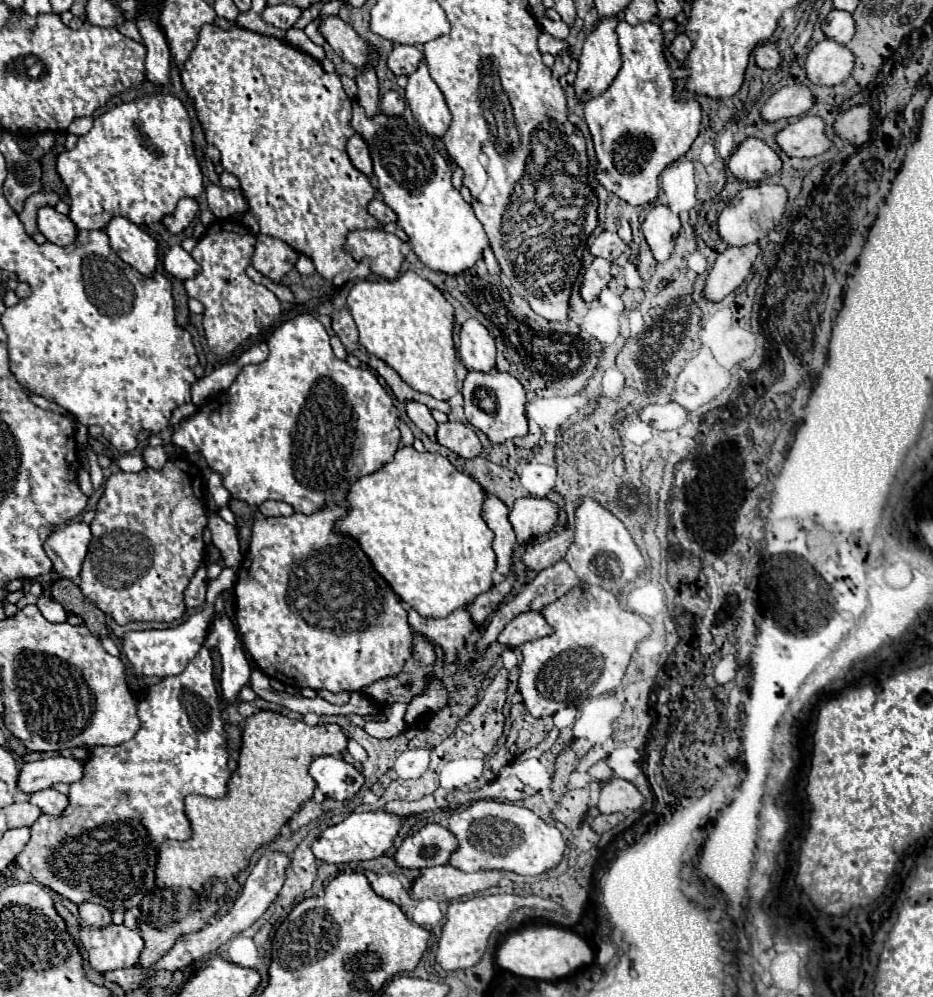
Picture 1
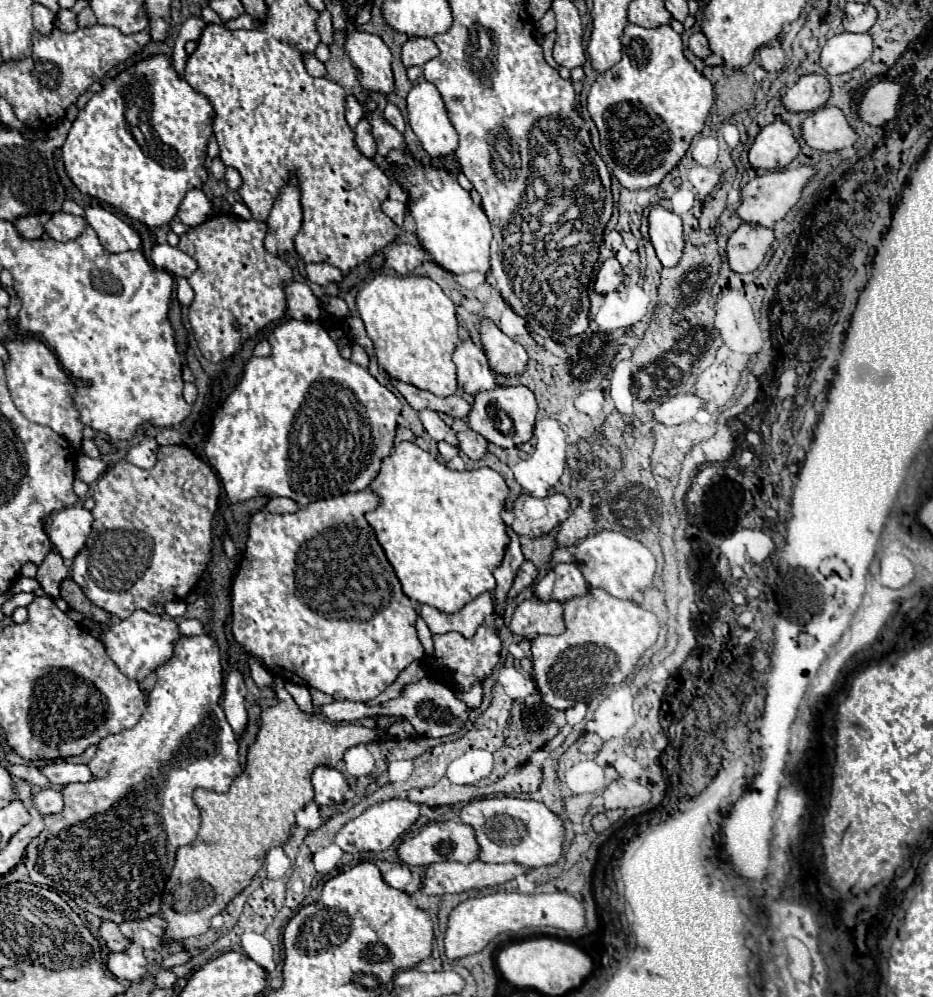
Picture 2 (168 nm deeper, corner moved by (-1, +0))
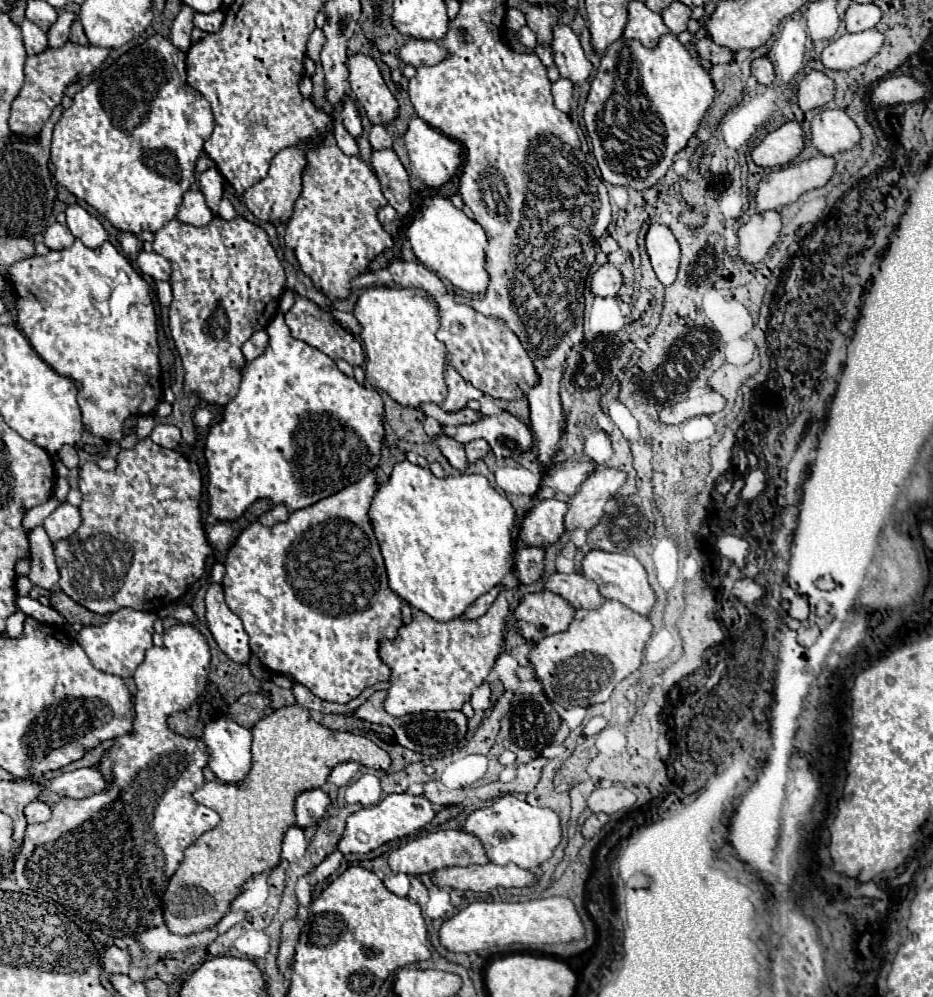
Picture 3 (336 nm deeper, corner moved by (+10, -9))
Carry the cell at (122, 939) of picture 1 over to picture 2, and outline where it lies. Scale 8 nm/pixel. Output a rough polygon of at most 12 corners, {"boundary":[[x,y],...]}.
{"boundary":[[130,941],[110,953],[106,967],[118,979],[140,981],[146,975],[142,945]]}

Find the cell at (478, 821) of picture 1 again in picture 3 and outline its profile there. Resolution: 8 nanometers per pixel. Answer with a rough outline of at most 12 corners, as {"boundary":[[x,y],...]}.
{"boundary":[[513,794],[475,810],[463,830],[491,862],[533,870],[551,858],[561,824]]}

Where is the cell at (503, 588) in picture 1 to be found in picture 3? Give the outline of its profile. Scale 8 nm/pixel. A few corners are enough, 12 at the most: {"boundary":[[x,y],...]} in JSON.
{"boundary":[[527,546],[517,552],[521,584],[543,576],[545,550]]}

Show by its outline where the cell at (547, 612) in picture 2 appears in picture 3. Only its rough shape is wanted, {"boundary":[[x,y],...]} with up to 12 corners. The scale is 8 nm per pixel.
{"boundary":[[555,592],[527,594],[515,610],[521,636],[565,630],[575,608]]}

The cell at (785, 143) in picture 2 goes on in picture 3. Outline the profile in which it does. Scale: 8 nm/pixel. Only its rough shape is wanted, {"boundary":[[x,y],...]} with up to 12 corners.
{"boundary":[[799,122],[769,132],[751,152],[759,166],[785,166],[805,148]]}

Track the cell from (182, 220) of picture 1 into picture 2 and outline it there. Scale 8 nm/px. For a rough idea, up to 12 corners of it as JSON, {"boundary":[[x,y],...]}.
{"boundary":[[200,189],[188,191],[176,217],[188,227],[212,215],[212,203]]}

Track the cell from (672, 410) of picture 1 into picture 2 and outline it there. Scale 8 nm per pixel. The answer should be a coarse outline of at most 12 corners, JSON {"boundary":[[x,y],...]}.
{"boundary":[[696,395],[672,397],[654,409],[664,425],[690,421],[704,403]]}

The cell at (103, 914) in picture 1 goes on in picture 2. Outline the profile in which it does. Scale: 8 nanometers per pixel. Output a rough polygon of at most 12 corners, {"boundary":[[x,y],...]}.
{"boundary":[[102,921],[100,937],[110,951],[124,951],[128,939],[112,921]]}

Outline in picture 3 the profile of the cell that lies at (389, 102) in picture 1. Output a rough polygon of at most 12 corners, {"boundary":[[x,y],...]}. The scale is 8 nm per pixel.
{"boundary":[[373,126],[369,144],[373,150],[391,148],[385,126]]}

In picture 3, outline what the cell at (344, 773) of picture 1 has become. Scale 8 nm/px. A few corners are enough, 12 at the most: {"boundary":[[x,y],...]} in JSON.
{"boundary":[[315,788],[299,794],[297,826],[315,826],[327,814],[329,796]]}

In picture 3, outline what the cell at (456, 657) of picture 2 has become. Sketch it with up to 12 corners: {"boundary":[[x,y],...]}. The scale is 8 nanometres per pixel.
{"boundary":[[509,604],[417,610],[379,656],[391,716],[461,710],[501,654]]}

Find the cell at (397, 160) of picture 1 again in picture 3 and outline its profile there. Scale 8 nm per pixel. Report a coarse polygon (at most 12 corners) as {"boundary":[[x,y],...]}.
{"boundary":[[431,196],[409,226],[415,256],[481,294],[485,230]]}

